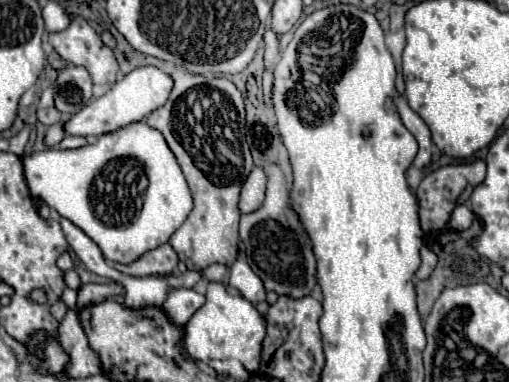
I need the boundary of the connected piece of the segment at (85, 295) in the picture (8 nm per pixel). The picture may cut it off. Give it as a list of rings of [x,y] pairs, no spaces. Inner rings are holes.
[[[90,283],[90,285],[82,285],[80,291],[78,291],[78,299],[76,299],[76,307],[82,309],[90,303],[100,303],[104,299],[110,299],[114,295],[118,295],[122,291],[122,287],[118,283],[106,283],[106,285],[96,285],[96,283]]]

